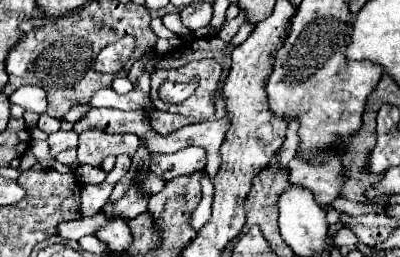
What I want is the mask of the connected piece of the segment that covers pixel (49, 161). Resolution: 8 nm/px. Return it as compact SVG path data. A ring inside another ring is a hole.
M46 140L36 141L31 146L33 155L37 158L38 163L44 168L54 168L61 173L70 173L72 169L58 162L49 154L49 145Z

